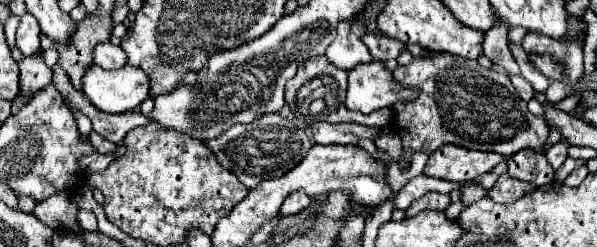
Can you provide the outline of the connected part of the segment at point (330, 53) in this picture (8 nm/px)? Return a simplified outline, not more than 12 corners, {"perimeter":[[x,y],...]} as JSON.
{"perimeter":[[338,24],[326,58],[340,70],[372,62],[368,46],[352,32]]}

